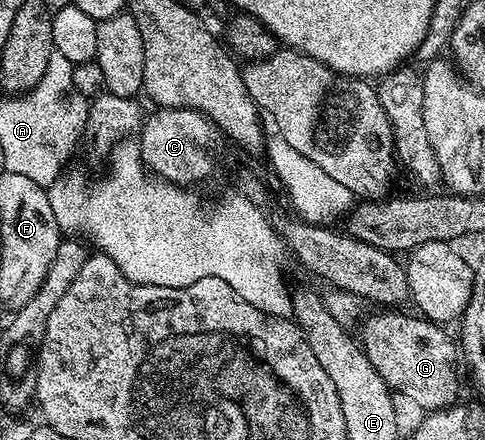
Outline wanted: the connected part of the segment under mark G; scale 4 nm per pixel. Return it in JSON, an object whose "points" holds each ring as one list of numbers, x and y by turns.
{"points":[[374,311,370,318,362,325,360,344,368,357,368,363,380,371,380,379,388,383,395,394,407,397,414,405,419,405,422,411,434,413,437,409,448,409,459,400,458,397,458,369,454,364,459,364,460,349,445,333,447,331,441,324,425,319,421,315,405,317,402,311]]}

